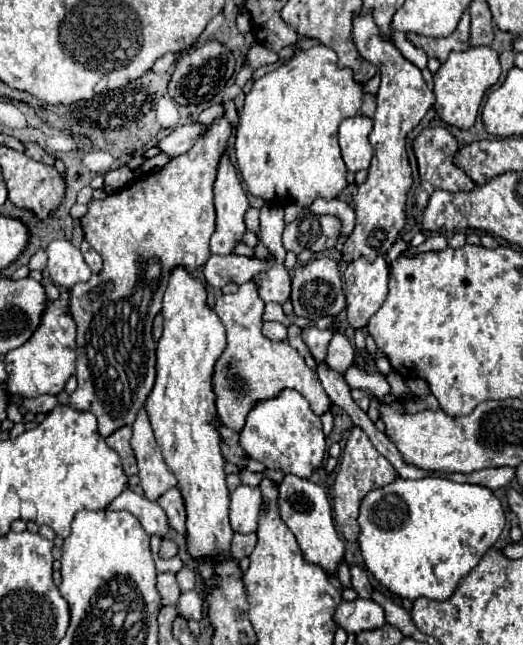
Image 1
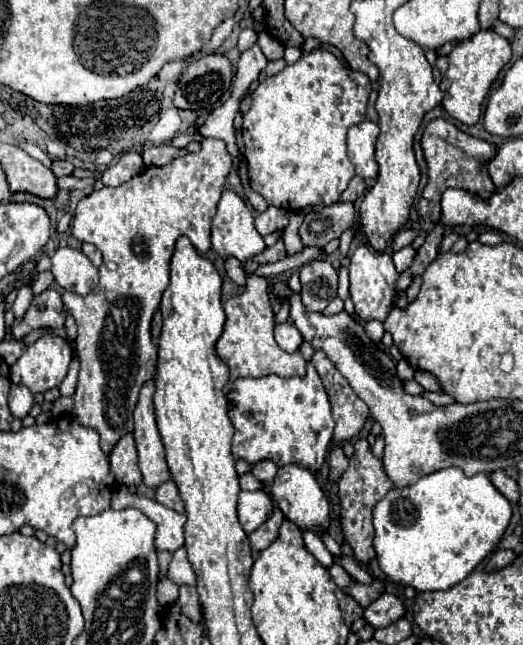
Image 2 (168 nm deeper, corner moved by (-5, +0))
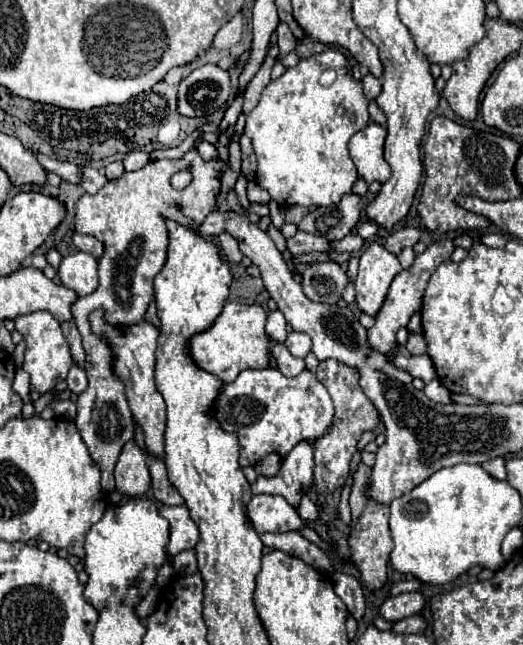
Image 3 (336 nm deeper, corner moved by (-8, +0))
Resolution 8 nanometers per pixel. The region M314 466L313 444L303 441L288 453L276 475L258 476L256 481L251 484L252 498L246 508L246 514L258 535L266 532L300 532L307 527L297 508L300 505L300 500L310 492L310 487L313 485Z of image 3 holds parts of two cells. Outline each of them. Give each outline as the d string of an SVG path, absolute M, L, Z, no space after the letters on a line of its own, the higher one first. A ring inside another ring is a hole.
M298 443L282 461L280 471L273 476L258 476L251 484L252 494L281 495L298 508L300 500L310 492L314 482L313 444Z
M252 494L246 514L258 535L266 532L300 532L307 527L297 508L291 507L281 495Z

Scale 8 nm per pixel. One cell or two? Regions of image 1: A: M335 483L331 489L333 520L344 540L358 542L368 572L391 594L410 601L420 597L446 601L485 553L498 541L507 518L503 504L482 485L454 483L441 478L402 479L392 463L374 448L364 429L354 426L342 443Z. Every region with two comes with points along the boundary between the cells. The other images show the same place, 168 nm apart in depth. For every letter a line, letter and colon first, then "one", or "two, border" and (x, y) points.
A: two, border (398, 476), (384, 486), (370, 489), (362, 497), (356, 517), (358, 526), (357, 540)

